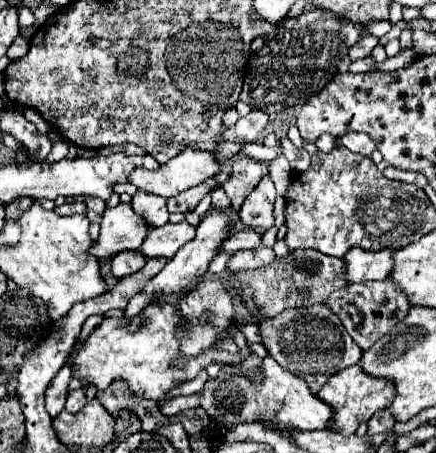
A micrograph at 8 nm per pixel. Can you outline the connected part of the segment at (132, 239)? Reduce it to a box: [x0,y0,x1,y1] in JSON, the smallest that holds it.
[90,203,148,259]

